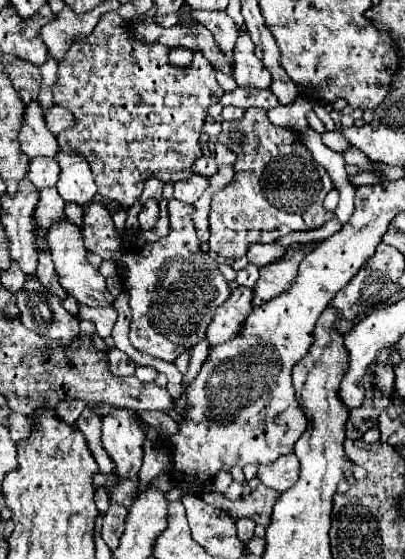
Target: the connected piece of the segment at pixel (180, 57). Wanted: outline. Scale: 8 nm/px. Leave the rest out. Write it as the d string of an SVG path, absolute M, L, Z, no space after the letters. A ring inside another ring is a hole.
M172 49L170 51L170 61L176 67L188 67L192 61L192 51L190 49Z

